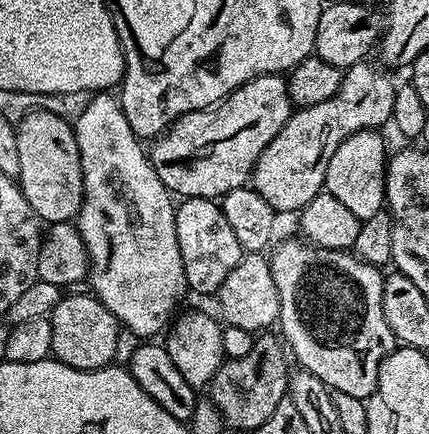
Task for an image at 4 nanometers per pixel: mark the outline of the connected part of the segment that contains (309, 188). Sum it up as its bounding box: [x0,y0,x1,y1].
[249,59,396,214]

